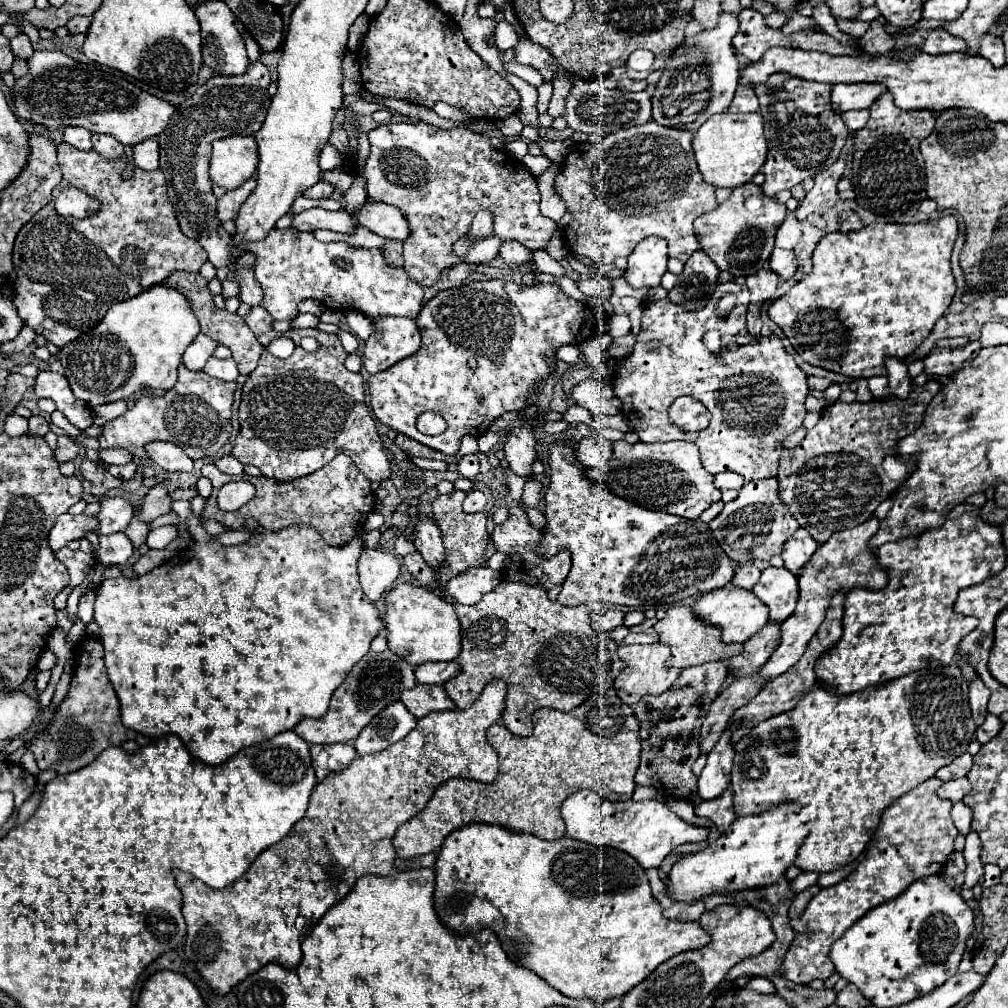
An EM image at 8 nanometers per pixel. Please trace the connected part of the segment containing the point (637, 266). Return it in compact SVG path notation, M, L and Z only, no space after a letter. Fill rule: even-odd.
M661 237L643 239L629 255L625 279L631 287L657 287L667 271L667 241Z

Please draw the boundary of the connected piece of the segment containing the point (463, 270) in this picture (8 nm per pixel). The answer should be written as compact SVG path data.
M459 263L459 265L455 265L455 267L449 269L449 281L461 283L461 281L465 281L465 279L471 275L471 271L473 271L473 265Z

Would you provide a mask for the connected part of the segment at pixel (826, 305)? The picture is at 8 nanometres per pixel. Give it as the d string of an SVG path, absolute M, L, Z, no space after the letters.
M953 215L941 217L937 221L927 221L927 223L871 223L859 231L849 231L849 233L841 233L841 231L833 231L827 233L815 247L813 253L813 271L803 277L799 283L795 283L785 295L781 295L779 299L775 299L769 307L769 317L783 329L783 333L787 335L787 339L791 341L793 349L811 365L847 375L847 377L875 377L875 375L885 375L885 357L899 357L905 359L907 355L911 355L921 341L931 333L935 321L947 311L947 307L953 301L955 295L955 279L951 273L951 265L949 265L949 257L953 251L957 239L957 221Z

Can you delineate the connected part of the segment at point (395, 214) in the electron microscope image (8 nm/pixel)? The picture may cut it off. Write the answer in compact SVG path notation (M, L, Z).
M365 201L359 209L353 211L353 215L359 221L359 225L363 225L369 231L373 231L381 237L387 237L387 239L403 241L409 233L403 213L399 213L399 209L395 209L387 203Z

